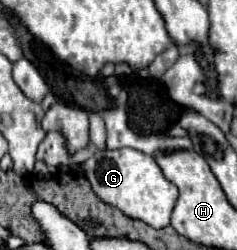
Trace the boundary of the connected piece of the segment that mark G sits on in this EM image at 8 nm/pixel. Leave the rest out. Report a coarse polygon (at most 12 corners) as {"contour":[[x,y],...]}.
{"contour":[[129,147],[81,165],[99,199],[155,229],[169,225],[177,187]]}

